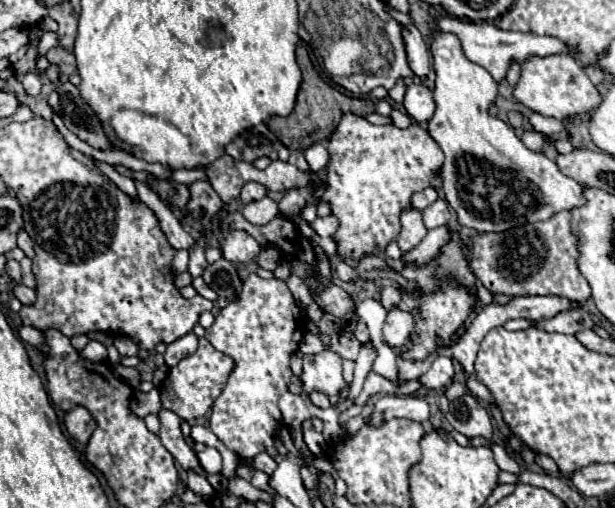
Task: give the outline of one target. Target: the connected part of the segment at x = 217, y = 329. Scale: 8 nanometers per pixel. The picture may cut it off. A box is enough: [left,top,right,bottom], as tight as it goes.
[205,273,305,457]

